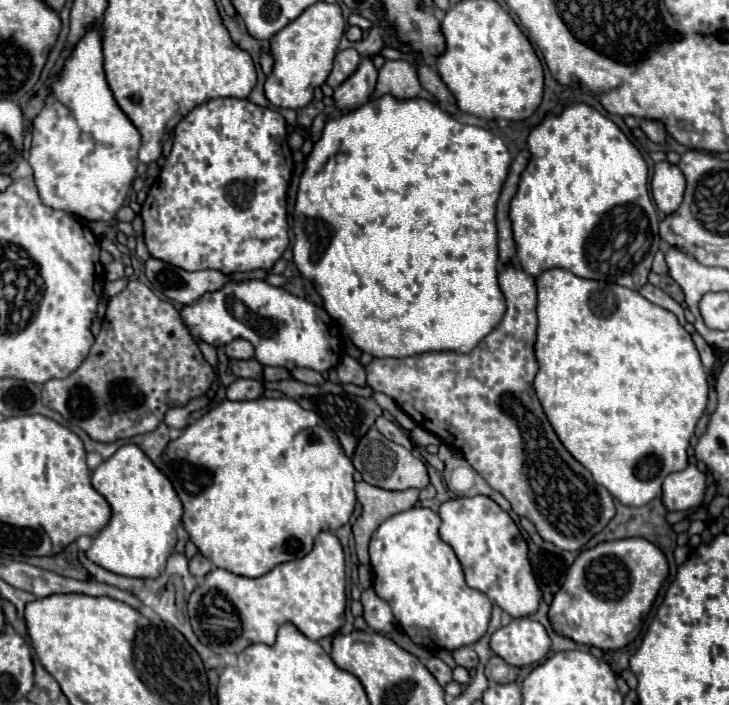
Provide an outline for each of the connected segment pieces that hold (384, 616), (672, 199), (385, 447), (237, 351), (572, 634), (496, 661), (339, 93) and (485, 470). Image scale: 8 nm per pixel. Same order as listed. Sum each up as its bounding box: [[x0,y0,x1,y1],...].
[[361,588,397,634],[651,160,685,214],[351,428,429,490],[225,338,255,360],[549,538,667,650],[485,656,519,682],[333,58,377,112],[365,264,615,552]]

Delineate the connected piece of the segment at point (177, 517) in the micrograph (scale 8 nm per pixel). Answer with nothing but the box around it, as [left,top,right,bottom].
[85,444,183,578]

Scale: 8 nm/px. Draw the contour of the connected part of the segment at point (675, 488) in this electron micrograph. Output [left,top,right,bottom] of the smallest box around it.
[663,464,707,510]

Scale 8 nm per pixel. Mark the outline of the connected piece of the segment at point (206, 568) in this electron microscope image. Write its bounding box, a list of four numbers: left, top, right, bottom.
[189,554,213,578]

